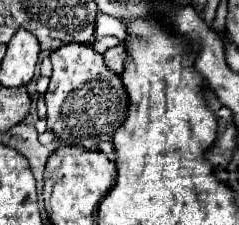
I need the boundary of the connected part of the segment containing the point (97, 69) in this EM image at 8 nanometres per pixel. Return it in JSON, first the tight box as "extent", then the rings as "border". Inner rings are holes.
{"extent":[47,44,129,148],"border":[[[65,44],[51,52],[53,76],[47,100],[47,128],[65,144],[95,148],[99,142],[113,142],[113,134],[123,124],[129,108],[129,96],[123,88],[121,74],[113,74],[103,54],[95,52],[91,44]]]}

